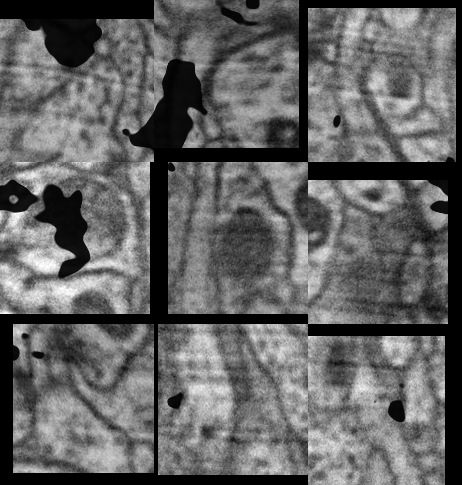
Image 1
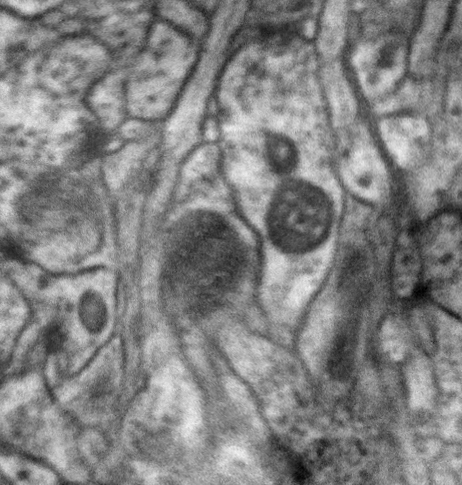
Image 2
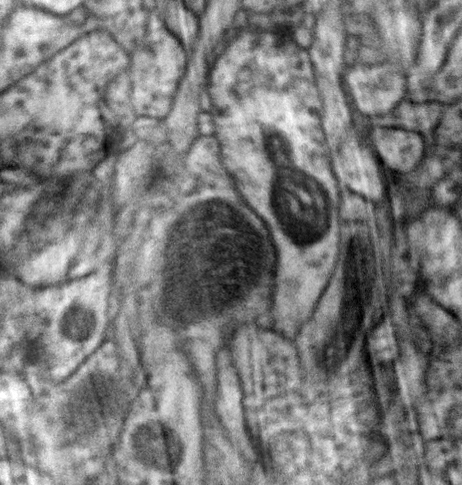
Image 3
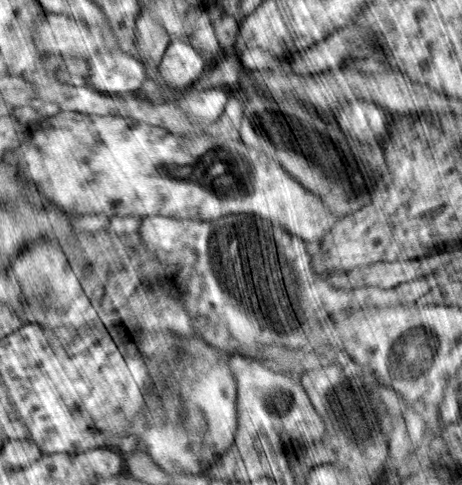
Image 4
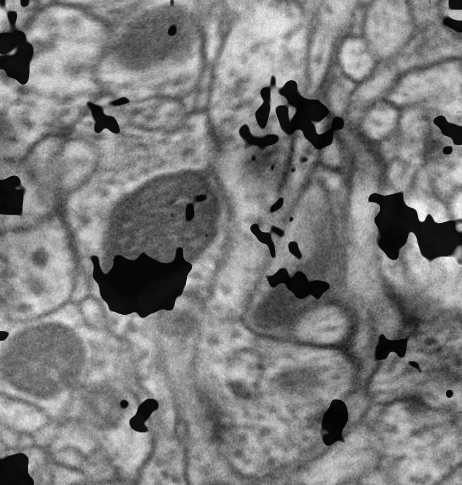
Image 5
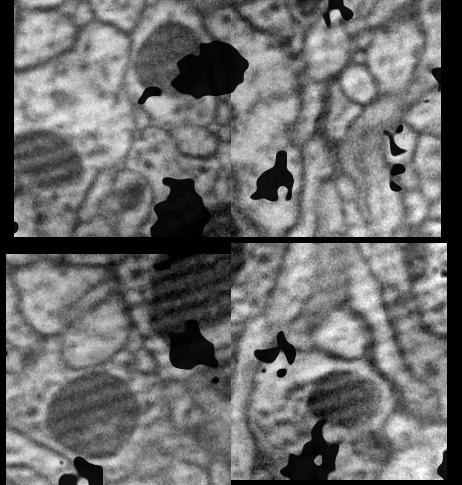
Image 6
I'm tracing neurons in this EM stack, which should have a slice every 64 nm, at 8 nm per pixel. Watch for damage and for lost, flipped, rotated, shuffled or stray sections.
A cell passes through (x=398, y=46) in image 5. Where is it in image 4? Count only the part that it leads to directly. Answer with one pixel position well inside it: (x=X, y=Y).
(x=63, y=36)

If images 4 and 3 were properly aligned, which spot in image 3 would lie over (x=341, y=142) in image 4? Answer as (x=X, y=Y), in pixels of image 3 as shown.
(x=360, y=331)

